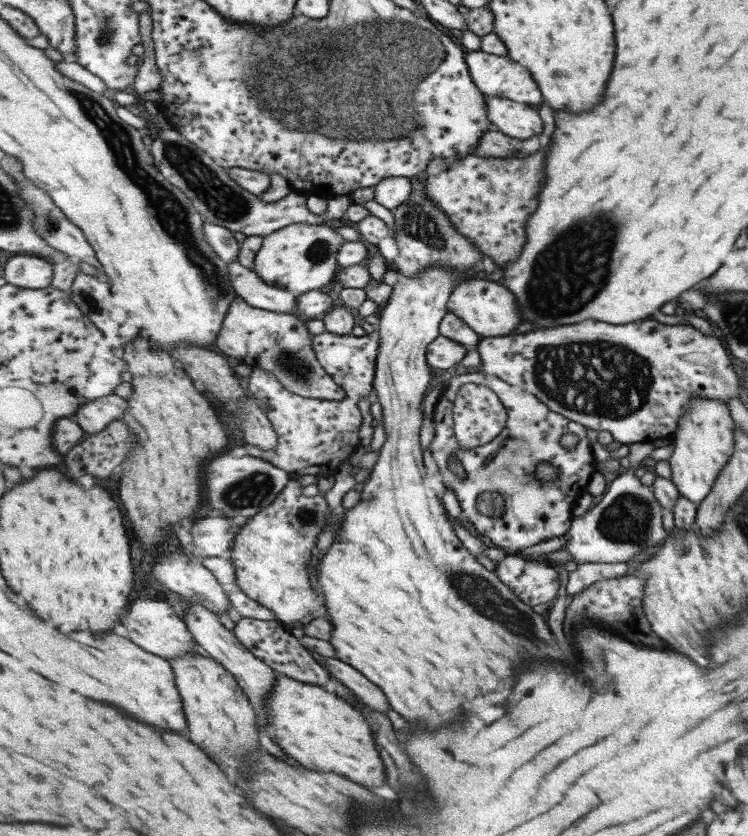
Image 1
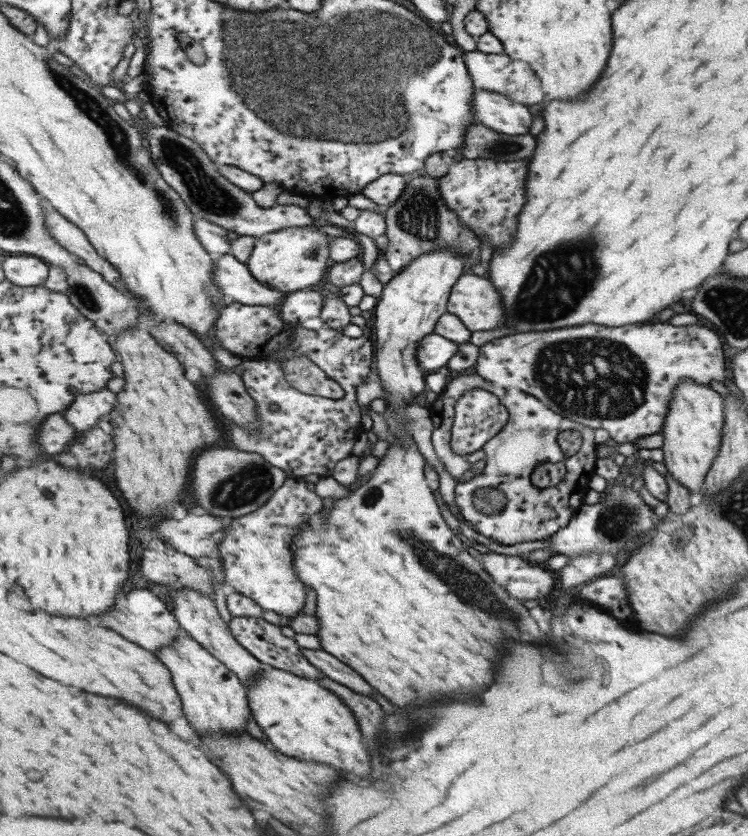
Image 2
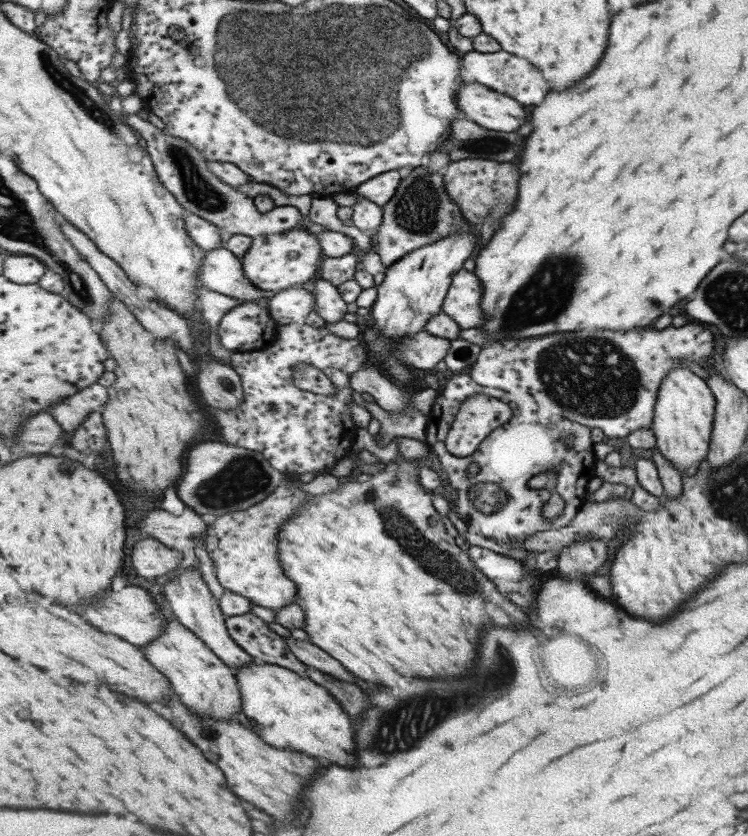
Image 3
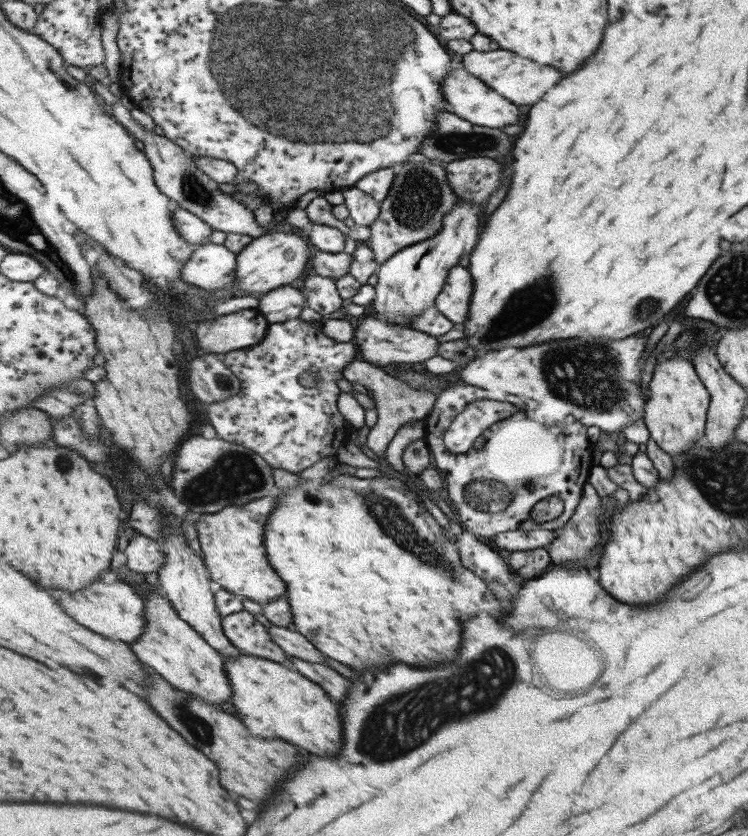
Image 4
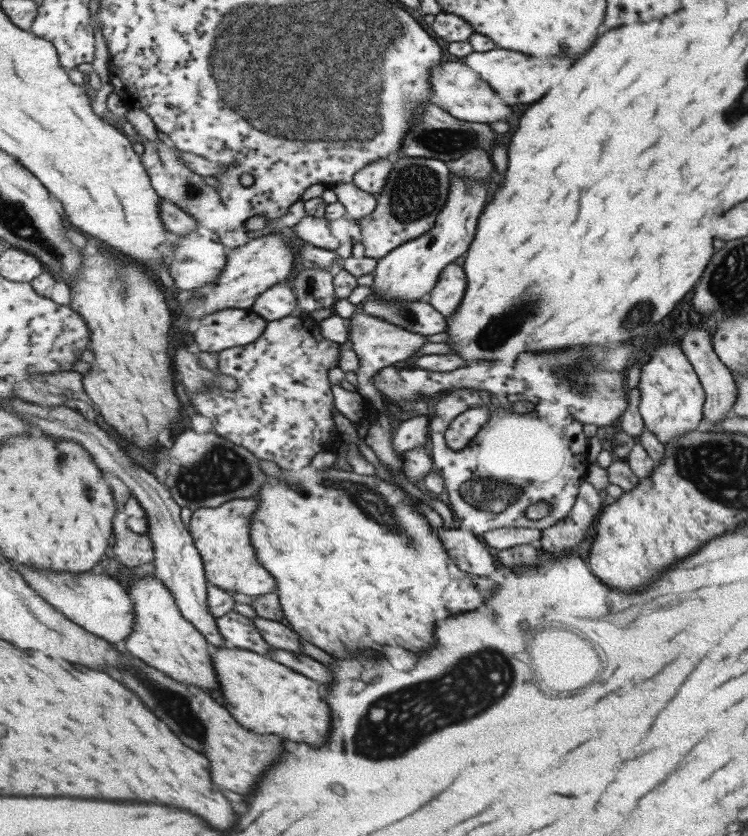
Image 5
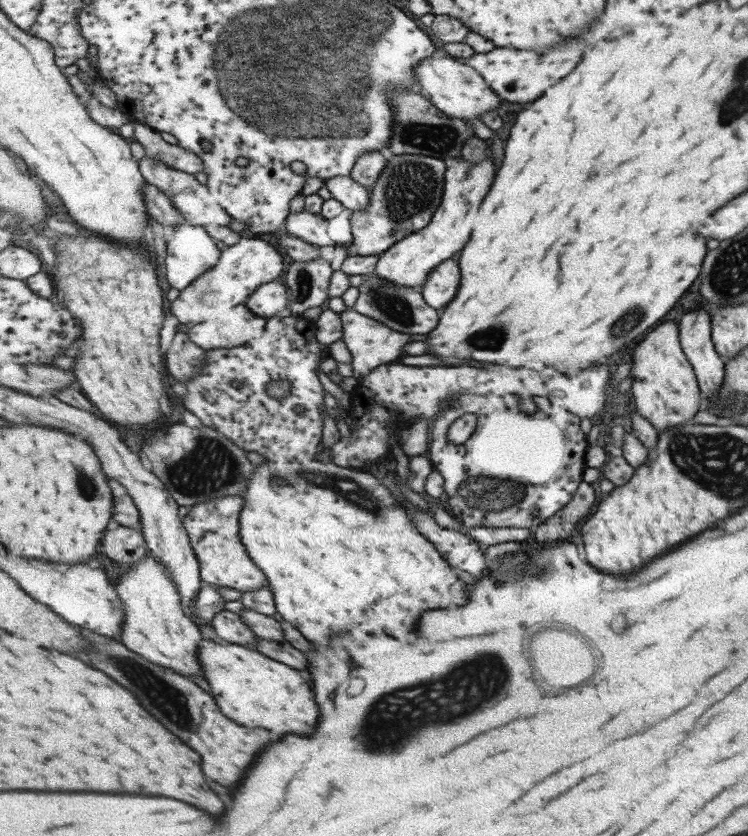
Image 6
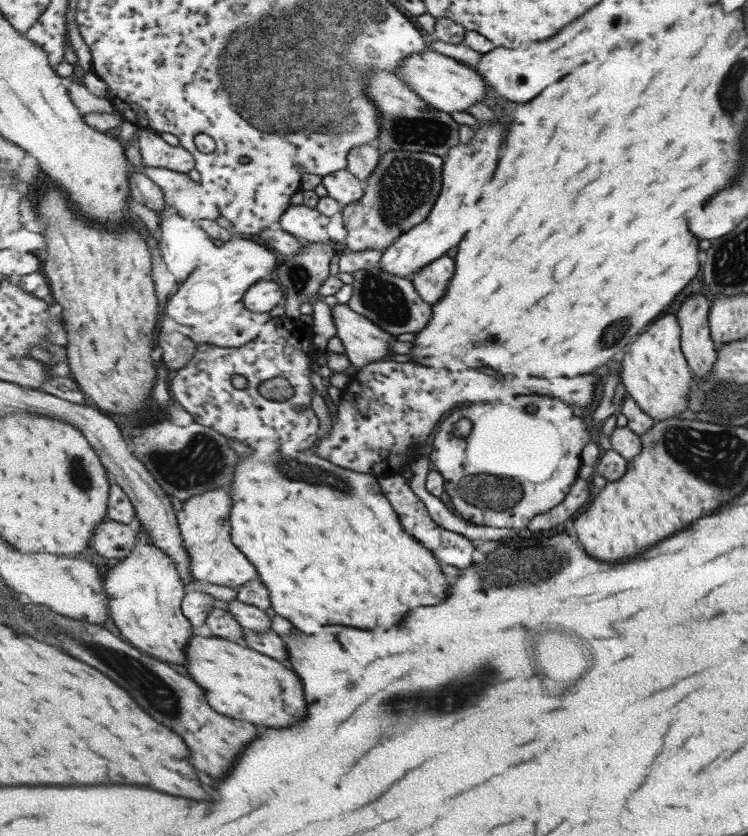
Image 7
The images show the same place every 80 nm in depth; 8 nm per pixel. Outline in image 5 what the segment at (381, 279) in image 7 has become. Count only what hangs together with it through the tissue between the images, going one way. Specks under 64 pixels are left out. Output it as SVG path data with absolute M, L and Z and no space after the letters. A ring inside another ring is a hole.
M373 285L370 286L370 289L372 294L358 307L360 312L379 317L391 324L397 324L409 332L418 332L425 336L447 332L446 316L428 300L383 301L378 297Z

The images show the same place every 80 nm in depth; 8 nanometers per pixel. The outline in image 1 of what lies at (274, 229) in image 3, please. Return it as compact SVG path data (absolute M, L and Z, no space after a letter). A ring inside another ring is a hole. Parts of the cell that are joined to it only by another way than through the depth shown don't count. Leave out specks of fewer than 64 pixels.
M174 128L159 131L149 150L163 176L190 197L195 208L205 217L205 222L223 225L234 232L242 232L247 237L249 235L266 237L293 224L330 224L332 218L337 220L343 218L347 209L354 204L351 195L329 199L326 209L328 219L325 219L321 215L311 213L307 208L307 196L299 192L291 191L287 196L273 203L263 202L256 194L243 188L223 165L217 164L209 156L208 152L193 144Z

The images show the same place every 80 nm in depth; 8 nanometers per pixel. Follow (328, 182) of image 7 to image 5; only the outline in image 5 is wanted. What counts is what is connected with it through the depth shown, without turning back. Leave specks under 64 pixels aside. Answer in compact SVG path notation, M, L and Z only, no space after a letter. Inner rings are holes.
M354 181L339 183L331 189L355 221L368 217L378 206L378 197L359 188Z

